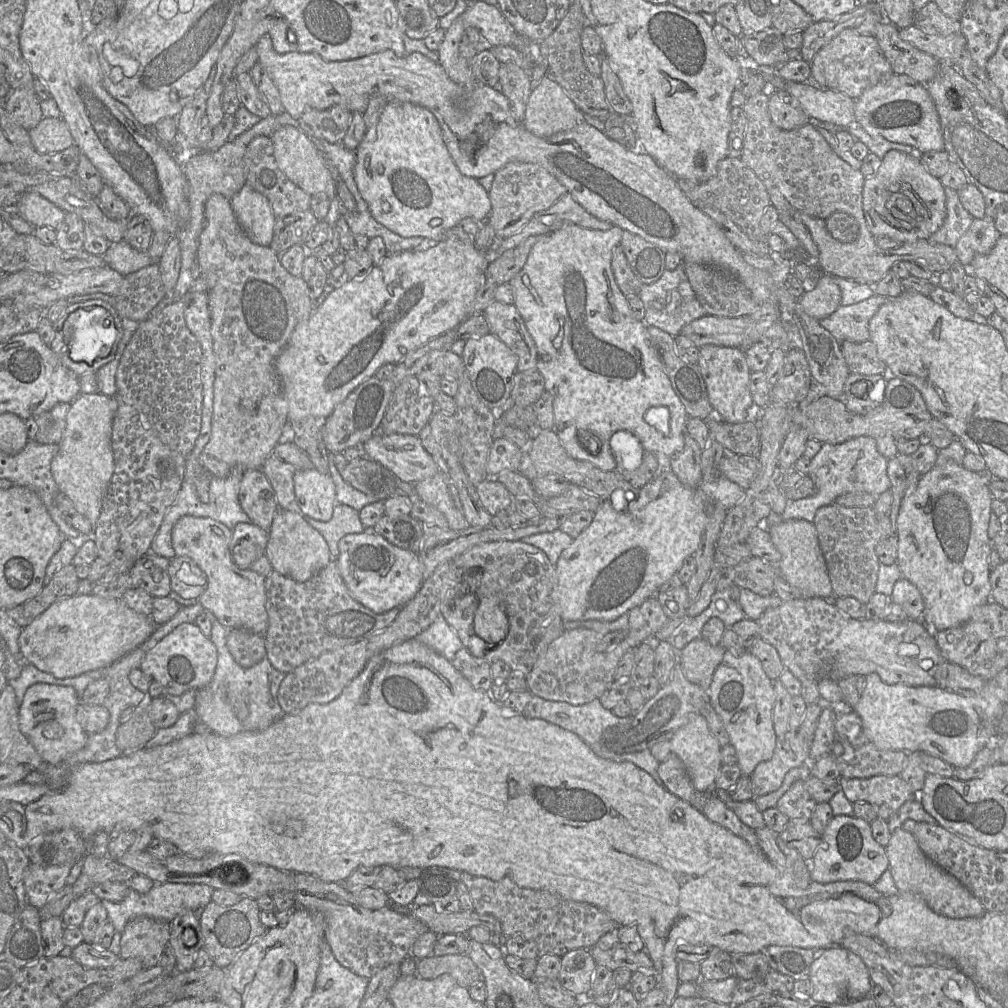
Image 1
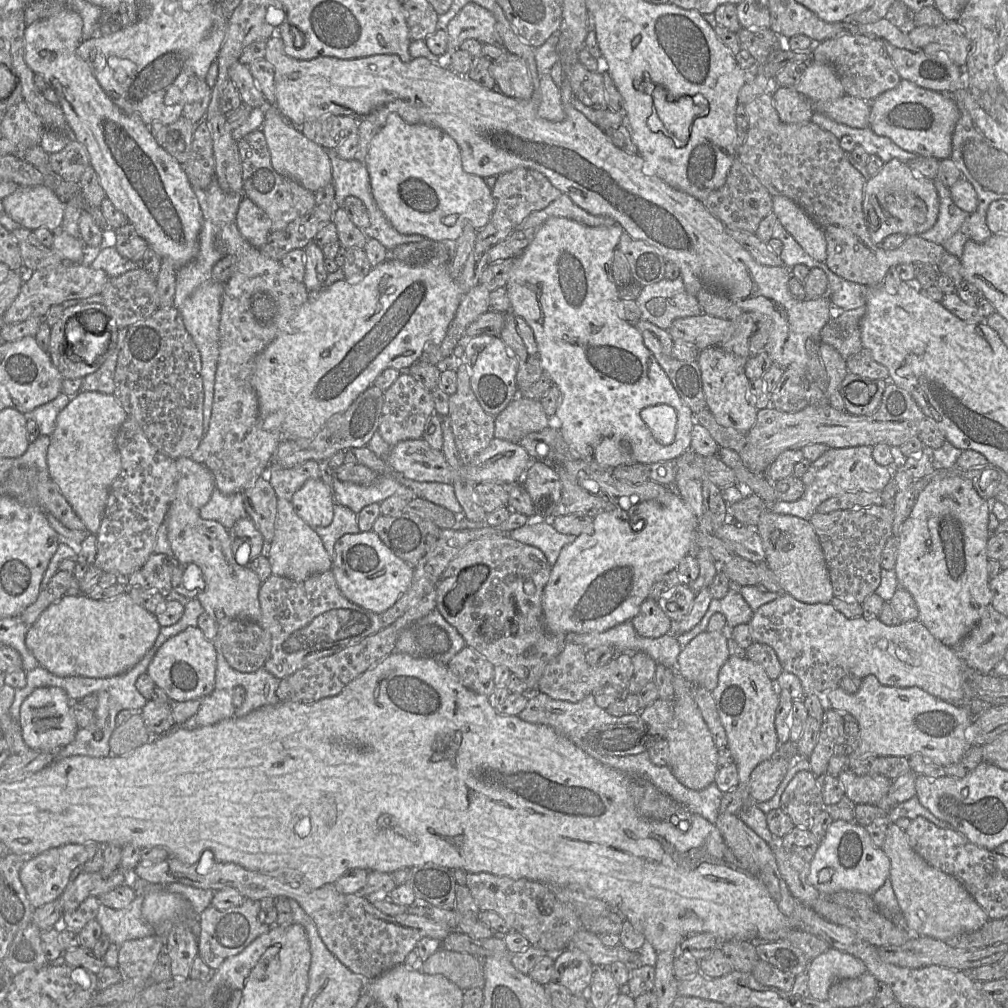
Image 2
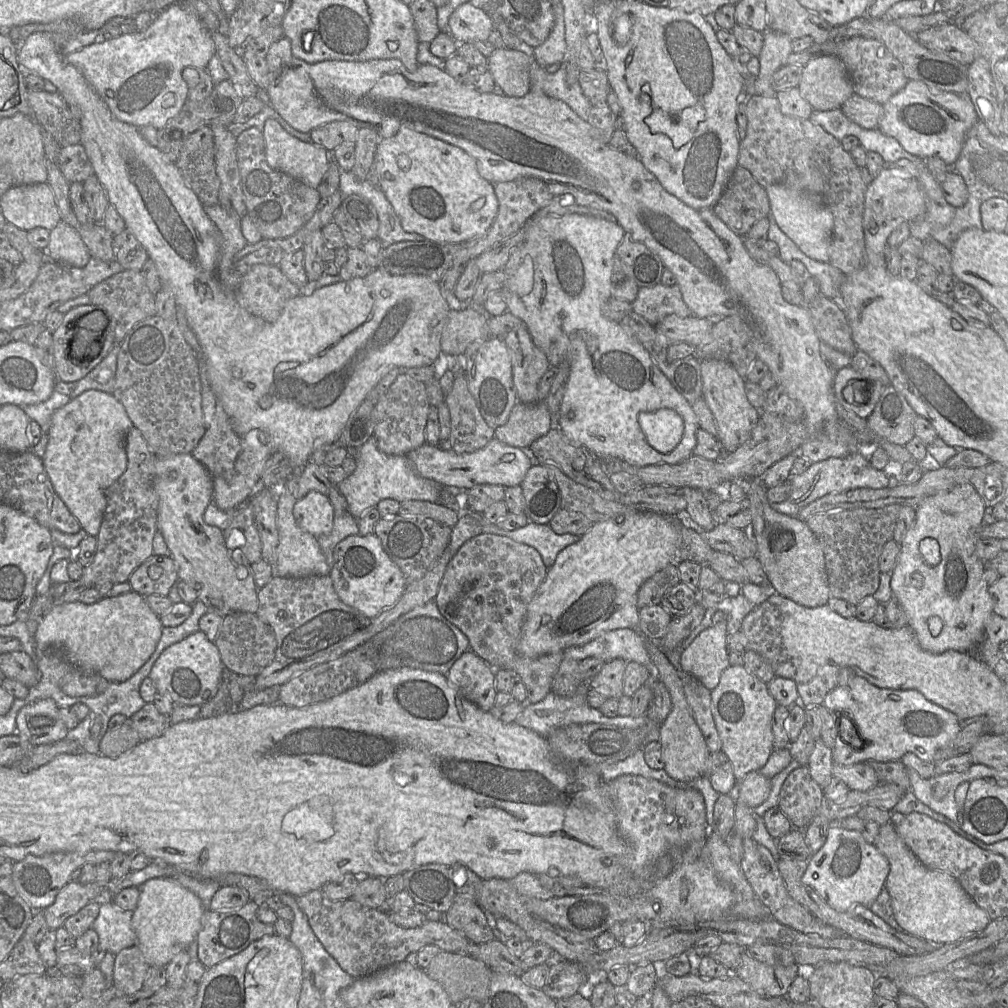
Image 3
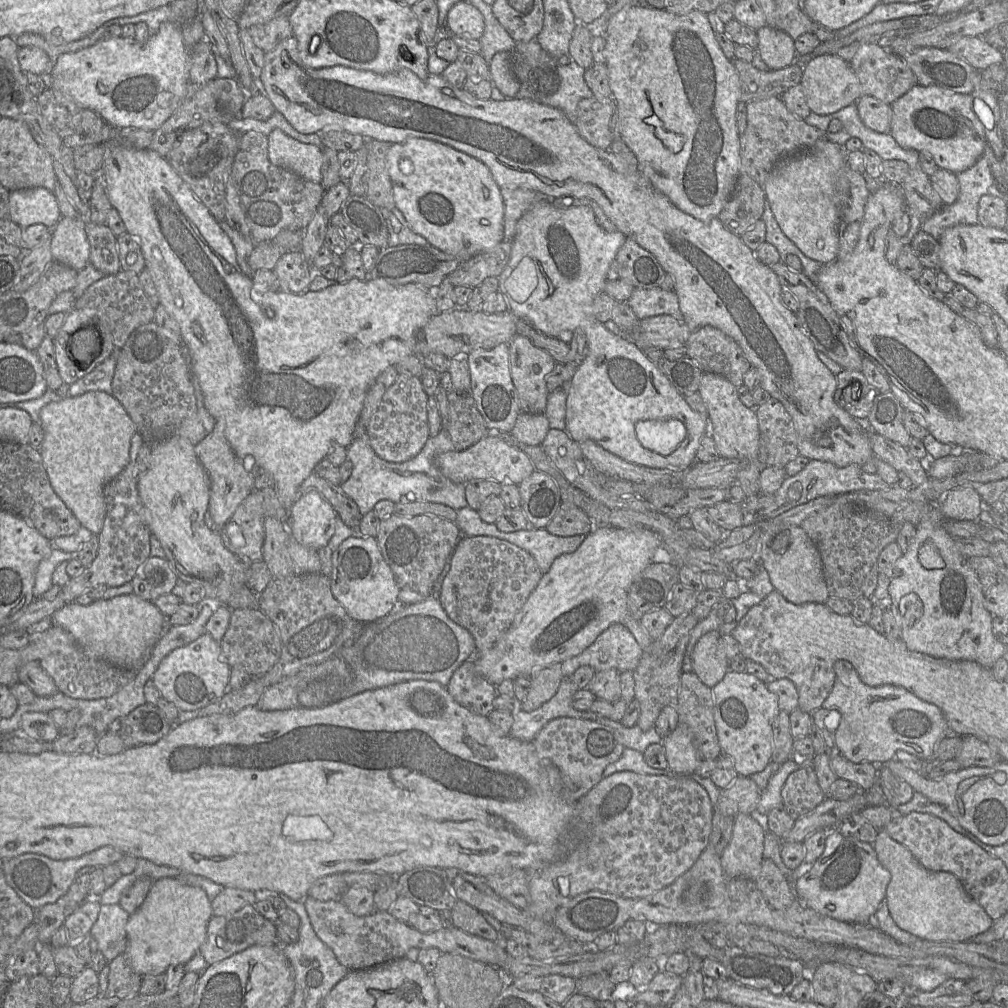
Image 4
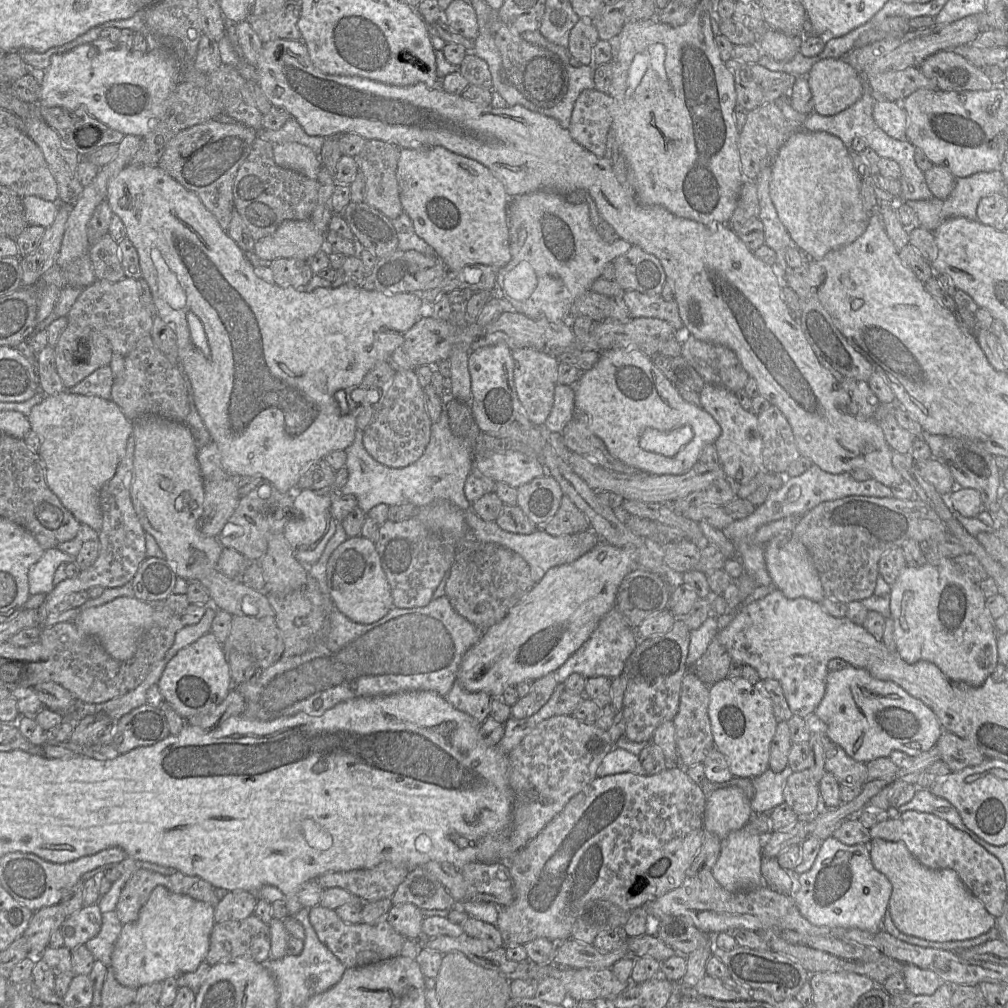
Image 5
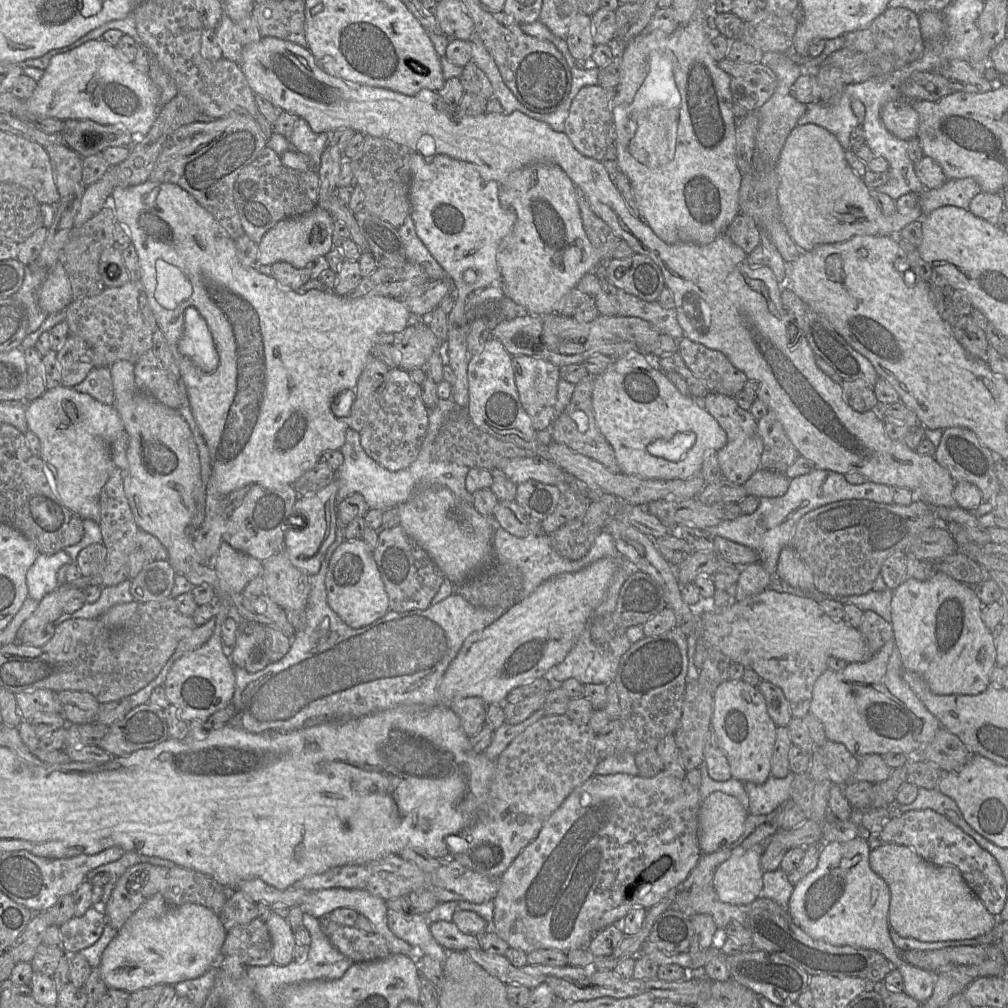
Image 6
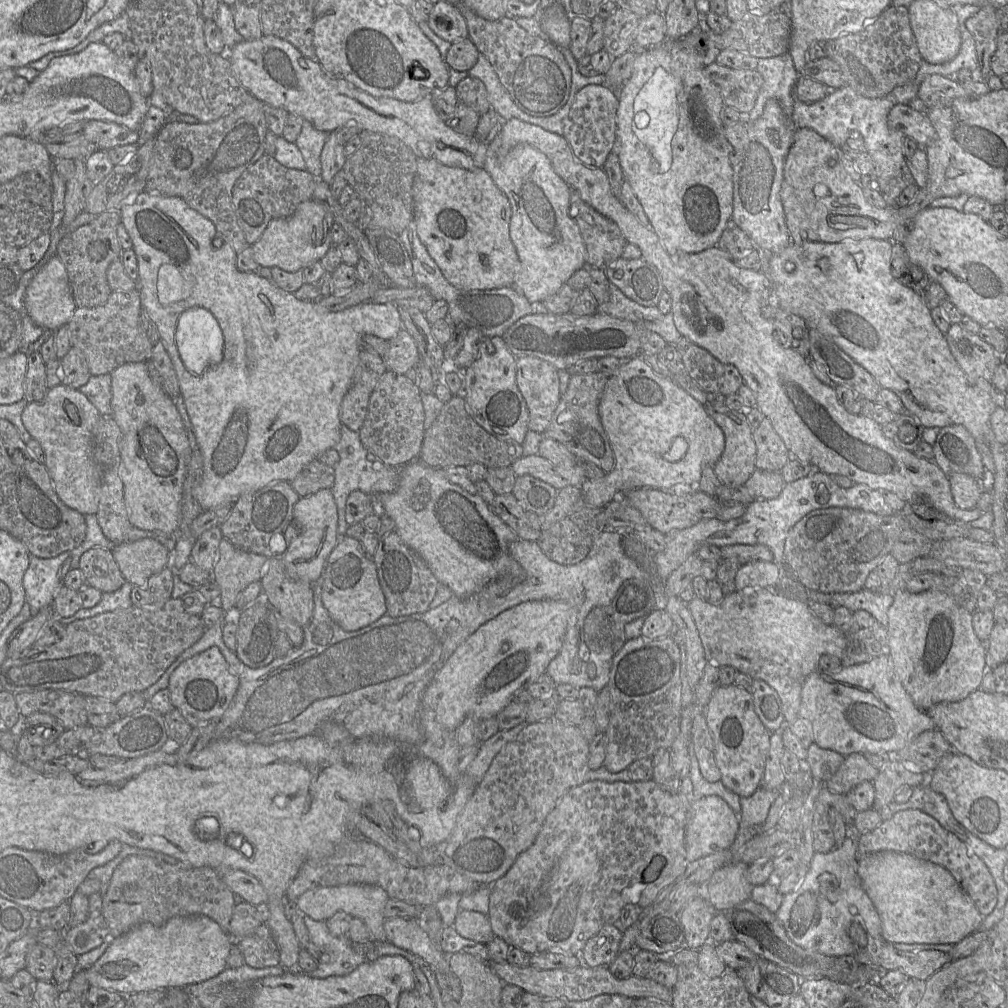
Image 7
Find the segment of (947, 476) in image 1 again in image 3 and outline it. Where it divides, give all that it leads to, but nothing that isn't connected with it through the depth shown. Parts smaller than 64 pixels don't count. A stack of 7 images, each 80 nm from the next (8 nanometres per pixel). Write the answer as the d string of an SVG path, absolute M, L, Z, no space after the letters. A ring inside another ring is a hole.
M960 484L960 485L956 485L948 490L945 490L945 491L941 491L941 492L938 492L936 493L935 495L933 496L930 496L926 499L924 499L916 508L916 514L915 514L915 520L914 520L914 523L912 525L912 527L908 530L908 532L906 533L902 543L901 543L901 548L900 548L900 553L897 557L897 562L896 562L896 565L895 567L893 568L893 574L892 574L892 578L891 578L891 582L890 582L890 587L891 587L891 590L892 590L892 593L893 593L893 596L894 598L896 598L896 600L898 601L898 603L901 605L901 607L903 608L904 610L904 613L906 614L907 616L907 619L908 619L908 626L913 630L913 632L915 633L915 636L918 640L918 643L919 645L921 646L922 649L924 649L925 651L928 651L930 653L933 653L933 654L941 654L943 652L946 652L948 650L955 650L955 651L958 651L958 652L962 652L962 653L971 653L976 649L976 647L980 644L980 642L982 641L983 639L983 635L984 635L984 628L985 628L985 622L988 618L988 616L990 615L990 613L992 613L992 599L989 595L989 592L988 592L988 585L984 579L984 571L985 571L985 561L983 561L981 558L978 557L977 553L976 553L976 541L979 539L979 538L984 538L984 537L978 537L978 530L980 529L980 527L982 526L983 524L983 515L984 515L984 512L985 512L985 509L986 509L986 506L983 502L983 500L981 499L980 495L977 493L976 489L973 487L973 485L971 484ZM927 537L931 537L933 539L935 539L938 544L939 544L939 548L940 548L940 555L941 555L941 561L938 565L932 567L932 566L929 566L923 559L923 557L921 556L920 554L920 551L919 551L919 544L920 542L924 539L924 538L927 538Z

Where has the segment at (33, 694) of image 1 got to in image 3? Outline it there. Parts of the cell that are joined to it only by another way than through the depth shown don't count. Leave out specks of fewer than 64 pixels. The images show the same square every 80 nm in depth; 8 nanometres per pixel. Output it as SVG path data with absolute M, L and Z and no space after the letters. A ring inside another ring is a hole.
M51 698L23 706L18 712L16 725L17 733L32 746L62 740L68 733L59 707Z

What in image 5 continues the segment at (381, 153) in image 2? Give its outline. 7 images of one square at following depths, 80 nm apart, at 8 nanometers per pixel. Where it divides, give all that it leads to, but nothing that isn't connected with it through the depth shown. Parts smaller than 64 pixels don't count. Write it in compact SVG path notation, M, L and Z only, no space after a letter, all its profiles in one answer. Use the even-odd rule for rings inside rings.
M442 146L404 148L399 156L397 180L403 210L411 218L415 233L435 250L449 271L460 271L473 264L502 268L510 261L508 205L511 197L488 167Z

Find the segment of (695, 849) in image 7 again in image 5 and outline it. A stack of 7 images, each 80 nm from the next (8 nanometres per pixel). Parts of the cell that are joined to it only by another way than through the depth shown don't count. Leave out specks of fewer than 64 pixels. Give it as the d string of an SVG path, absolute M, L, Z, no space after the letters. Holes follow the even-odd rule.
M738 786L720 788L710 794L704 811L705 832L725 839L730 832L739 830L749 822L751 800Z

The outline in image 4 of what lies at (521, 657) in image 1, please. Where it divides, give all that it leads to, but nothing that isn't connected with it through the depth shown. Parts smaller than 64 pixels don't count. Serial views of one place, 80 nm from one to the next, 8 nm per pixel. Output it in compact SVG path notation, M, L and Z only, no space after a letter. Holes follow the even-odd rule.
M493 536L461 537L437 597L448 617L472 634L475 652L486 651L510 626L542 575L534 557L507 540ZM553 663L529 676L530 686L525 699L519 702L523 711L530 712L547 702L557 691L563 675L561 663Z

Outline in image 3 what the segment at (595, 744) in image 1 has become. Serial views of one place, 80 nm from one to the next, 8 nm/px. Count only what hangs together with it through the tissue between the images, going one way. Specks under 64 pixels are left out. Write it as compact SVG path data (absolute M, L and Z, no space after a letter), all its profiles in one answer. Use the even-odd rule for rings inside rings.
M583 684L577 689L573 696L569 697L562 697L550 691L541 701L534 704L525 704L522 712L516 717L514 722L544 737L556 728L572 724L600 723L625 728L638 728L646 724L649 731L649 734L646 737L646 744L660 740L660 724L649 721L646 715L639 717L632 717L630 715L607 717L603 715L598 708L593 708L588 704L588 690L589 684Z

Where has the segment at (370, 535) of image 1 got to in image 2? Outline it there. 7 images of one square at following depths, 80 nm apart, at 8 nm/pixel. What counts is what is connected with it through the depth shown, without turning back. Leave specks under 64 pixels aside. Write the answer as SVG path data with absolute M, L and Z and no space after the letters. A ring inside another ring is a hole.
M373 531L345 534L334 548L331 571L339 590L352 603L380 614L391 608L409 588L414 568L397 557Z

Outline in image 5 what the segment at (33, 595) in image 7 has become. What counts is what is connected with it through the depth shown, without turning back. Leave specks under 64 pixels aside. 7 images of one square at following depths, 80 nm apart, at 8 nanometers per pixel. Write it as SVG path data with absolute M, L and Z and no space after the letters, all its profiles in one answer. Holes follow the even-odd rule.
M58 548L45 550L41 558L34 563L28 571L28 583L30 595L39 593L48 594L53 588L55 571L61 563L75 561L75 557L64 553Z

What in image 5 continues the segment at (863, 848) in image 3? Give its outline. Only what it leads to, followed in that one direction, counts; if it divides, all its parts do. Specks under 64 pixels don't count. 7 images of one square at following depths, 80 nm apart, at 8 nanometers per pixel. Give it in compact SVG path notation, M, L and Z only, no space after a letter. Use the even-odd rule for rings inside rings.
M833 836L823 841L821 850L812 868L800 875L800 888L794 901L801 915L816 926L852 927L878 932L887 911L892 884L889 879L876 870L870 858L869 844L846 845Z

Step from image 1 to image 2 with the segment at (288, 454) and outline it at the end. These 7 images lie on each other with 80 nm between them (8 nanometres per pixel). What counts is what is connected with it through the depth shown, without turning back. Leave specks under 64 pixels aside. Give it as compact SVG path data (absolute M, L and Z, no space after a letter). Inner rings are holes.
M309 460L292 468L272 462L266 469L267 480L278 499L291 501L294 493L309 479L319 479L318 462Z

